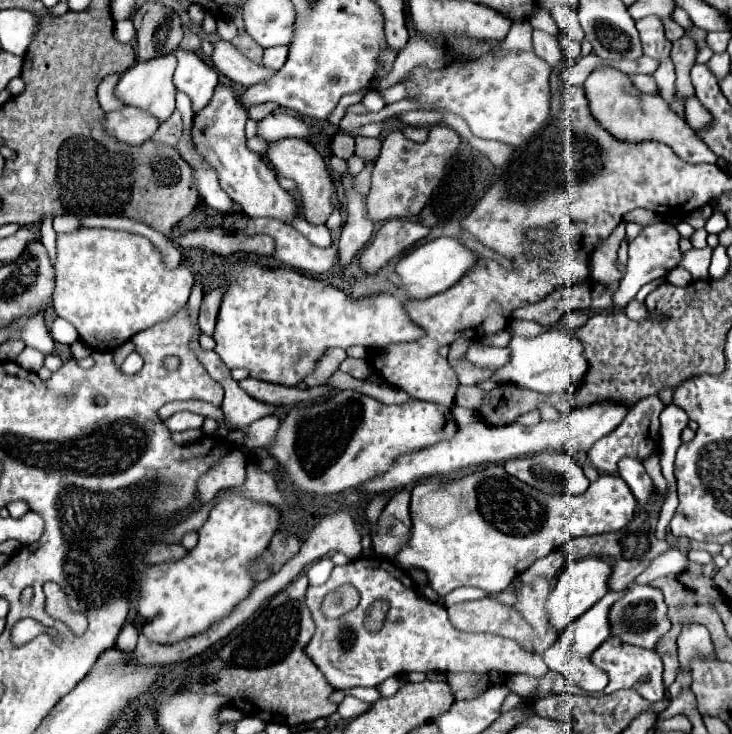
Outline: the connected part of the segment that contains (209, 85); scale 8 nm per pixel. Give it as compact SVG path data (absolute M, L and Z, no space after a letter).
M177 50L177 70L173 76L173 84L179 92L185 92L193 102L193 112L201 112L213 96L213 90L219 82L217 72L207 66L195 52Z

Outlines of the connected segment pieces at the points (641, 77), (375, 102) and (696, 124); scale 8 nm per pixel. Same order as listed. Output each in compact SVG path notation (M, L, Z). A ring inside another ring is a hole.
M633 74L631 78L633 78L635 86L637 86L641 92L647 92L647 94L657 94L657 92L659 92L659 88L657 88L657 84L655 84L653 76L645 76L645 74Z
M369 92L365 98L363 98L363 106L369 110L369 112L375 112L375 110L381 110L385 106L383 98L379 96L379 92Z
M695 96L683 98L683 114L685 114L687 124L689 124L695 132L707 130L707 128L713 124L713 116L707 112L707 108L705 108Z

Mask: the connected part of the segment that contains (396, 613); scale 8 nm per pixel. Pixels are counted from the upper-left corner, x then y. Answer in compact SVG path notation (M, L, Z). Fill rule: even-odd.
M377 556L357 558L357 560L351 560L345 566L335 566L333 572L331 572L331 578L325 584L307 588L305 604L311 610L311 618L315 622L315 634L313 634L311 642L305 646L305 652L315 662L315 666L323 672L323 676L327 678L327 682L335 690L347 690L347 688L353 688L353 686L377 686L377 684L381 684L383 680L387 680L389 676L395 676L395 674L427 672L427 670L437 670L437 672L489 672L489 670L501 670L501 672L507 672L507 674L523 672L523 674L529 674L529 676L535 676L535 678L545 676L547 670L549 670L539 654L529 654L529 652L521 650L509 638L477 636L477 634L467 634L467 632L461 632L461 630L453 628L449 618L447 618L447 610L441 604L419 600L417 586L413 588L411 576L403 568L397 568L397 564L393 560L389 560L389 558L377 558ZM341 584L353 584L361 594L361 602L359 602L359 606L355 610L347 612L345 616L341 616L337 620L329 620L329 618L325 618L321 614L321 602L323 602L327 592L339 588ZM377 598L387 598L391 608L389 608L385 626L379 632L369 632L369 630L363 628L363 616Z

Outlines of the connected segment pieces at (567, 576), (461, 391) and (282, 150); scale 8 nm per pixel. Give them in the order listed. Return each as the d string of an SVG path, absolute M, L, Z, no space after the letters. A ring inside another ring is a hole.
M583 558L577 562L569 562L569 566L559 574L557 584L547 600L547 612L549 612L551 626L561 634L575 618L579 618L597 600L601 600L609 592L607 588L609 576L611 576L611 564L607 564L601 558Z
M459 386L457 396L455 396L455 404L475 410L483 404L483 398L485 398L485 392L481 388L477 388L477 386Z
M283 138L283 140L277 140L277 142L273 142L269 146L267 160L271 162L271 166L273 166L277 177L297 182L299 196L301 196L303 218L307 222L311 222L311 224L325 224L327 218L333 212L331 194L333 194L335 186L331 182L331 174L327 170L327 164L325 164L323 156L313 148L313 144L307 142L307 140L303 140L303 138Z

